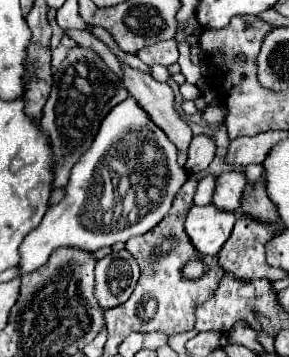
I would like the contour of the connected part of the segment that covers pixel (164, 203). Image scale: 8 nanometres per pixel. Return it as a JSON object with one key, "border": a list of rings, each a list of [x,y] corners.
{"border":[[[125,98],[119,106],[103,118],[99,132],[83,158],[73,166],[71,178],[67,184],[67,194],[61,204],[53,204],[43,216],[41,224],[31,230],[21,244],[21,274],[37,270],[47,262],[55,248],[67,246],[83,252],[95,252],[117,242],[127,242],[133,236],[141,236],[155,228],[163,216],[169,212],[173,198],[179,188],[187,182],[187,172],[177,164],[177,148],[169,142],[167,134],[147,116],[147,112],[135,102],[135,98]]]}

